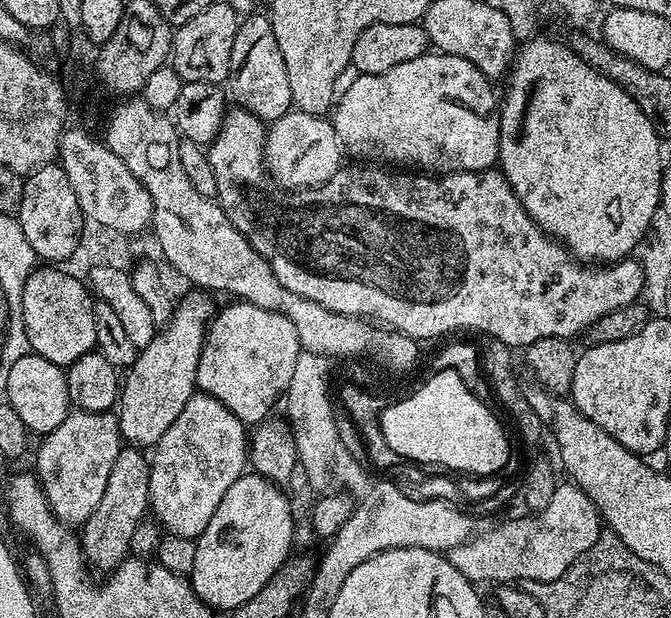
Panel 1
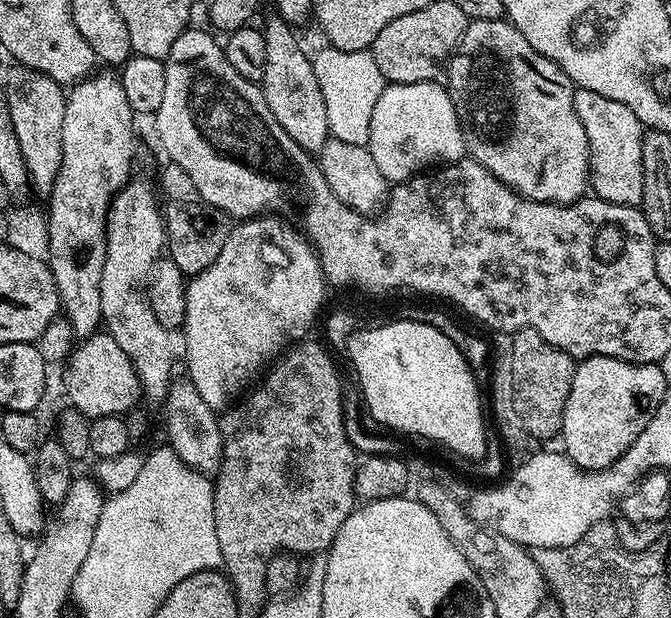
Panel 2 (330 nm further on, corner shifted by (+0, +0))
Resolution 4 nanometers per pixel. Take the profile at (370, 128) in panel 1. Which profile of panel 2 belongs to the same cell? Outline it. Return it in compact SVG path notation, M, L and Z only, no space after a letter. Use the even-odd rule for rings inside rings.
M427 80L413 84L388 84L378 102L374 102L366 147L378 170L382 170L382 178L395 186L433 166L447 166L465 159L466 132L460 129L460 124L462 117L443 83Z

